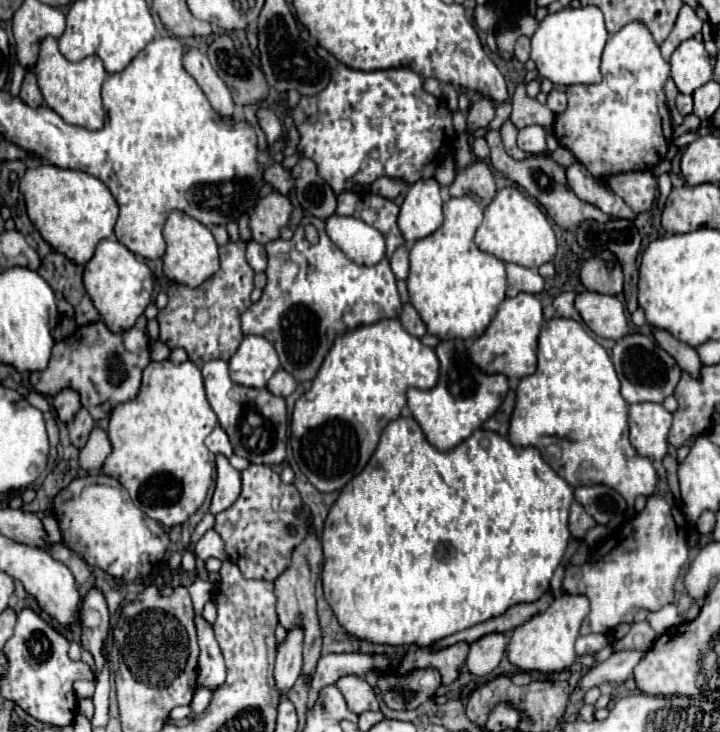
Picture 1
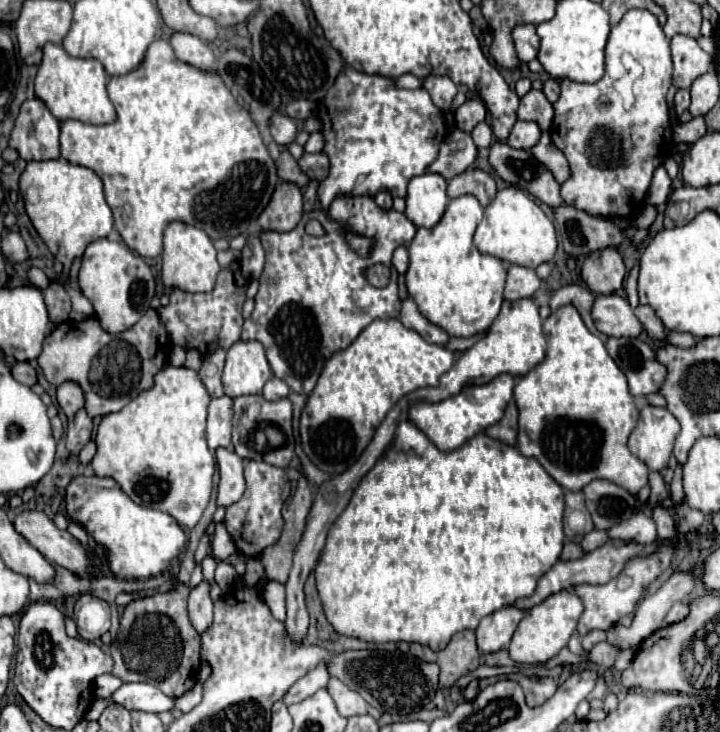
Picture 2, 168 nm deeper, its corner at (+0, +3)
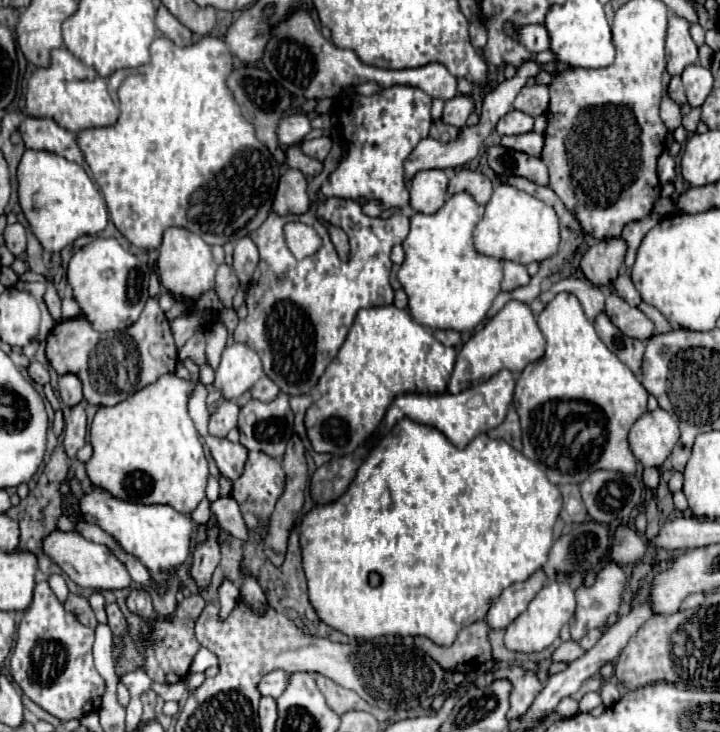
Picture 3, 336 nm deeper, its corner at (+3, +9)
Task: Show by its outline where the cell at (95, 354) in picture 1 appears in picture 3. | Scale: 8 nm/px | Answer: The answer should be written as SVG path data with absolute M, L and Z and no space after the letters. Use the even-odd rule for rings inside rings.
M148 298L146 308L138 322L134 322L132 326L124 330L116 330L116 332L100 334L90 326L86 318L58 322L46 338L46 356L58 374L68 374L68 372L76 374L84 384L86 402L98 404L98 406L114 406L122 402L126 396L132 396L136 390L142 390L144 386L156 382L162 374L172 374L176 368L176 344L170 332L170 324L164 312L160 310L156 298Z

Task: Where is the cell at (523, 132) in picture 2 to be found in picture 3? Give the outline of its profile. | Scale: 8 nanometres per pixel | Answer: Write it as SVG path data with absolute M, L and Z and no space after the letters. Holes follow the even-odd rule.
M510 110L496 126L500 136L514 136L514 134L526 134L534 126L534 118L520 112L520 110Z

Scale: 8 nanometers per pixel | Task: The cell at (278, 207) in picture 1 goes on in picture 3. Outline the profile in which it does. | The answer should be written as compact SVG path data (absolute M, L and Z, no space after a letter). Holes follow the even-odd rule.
M288 168L278 182L272 210L280 216L304 214L306 210L310 210L310 198L306 186L308 186L306 176L300 170Z

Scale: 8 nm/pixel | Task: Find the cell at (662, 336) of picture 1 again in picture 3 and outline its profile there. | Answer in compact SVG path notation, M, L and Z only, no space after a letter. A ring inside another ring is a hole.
M622 272L622 274L614 280L614 288L616 288L616 294L618 294L622 300L626 300L630 306L638 306L638 304L642 302L638 290L634 288L634 284L632 284L632 280L630 280L630 276L628 276L626 272Z

